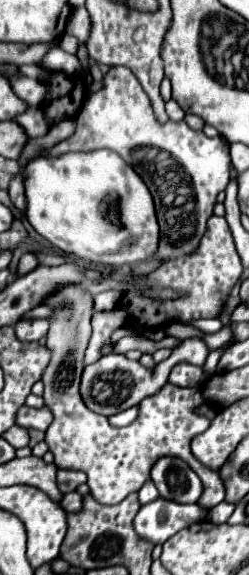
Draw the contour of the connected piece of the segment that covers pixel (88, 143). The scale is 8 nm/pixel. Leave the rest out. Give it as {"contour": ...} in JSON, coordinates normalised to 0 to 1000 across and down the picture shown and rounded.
{"contour":[[[450,117],[418,130],[410,155],[345,162],[297,235],[201,259],[177,259],[161,270],[233,273],[281,263],[386,259],[442,259],[474,266],[602,329],[651,402],[627,447],[683,454],[779,437],[827,402],[827,384],[851,374],[867,339],[924,318],[924,273],[900,245],[763,224],[747,210],[675,210],[643,217],[618,207],[602,176],[578,172],[578,158],[554,137],[538,137],[538,127],[514,117]]]}

